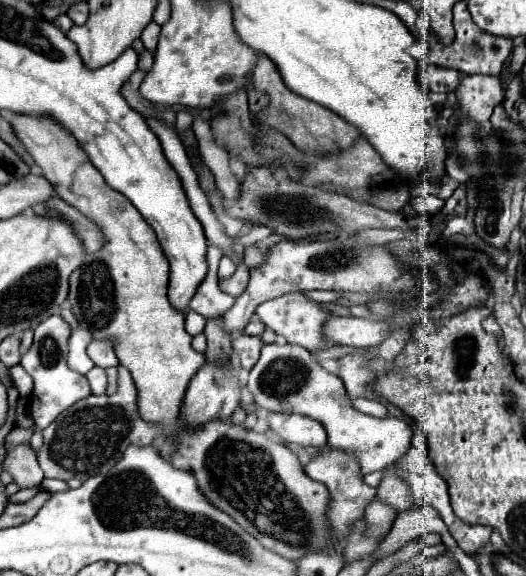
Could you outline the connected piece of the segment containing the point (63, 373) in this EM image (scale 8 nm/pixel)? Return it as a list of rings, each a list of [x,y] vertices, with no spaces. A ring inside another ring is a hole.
[[[54,314],[34,328],[34,344],[20,360],[24,370],[34,378],[30,412],[34,414],[34,422],[36,422],[38,430],[44,430],[46,426],[50,426],[62,410],[70,408],[74,402],[78,402],[90,394],[88,380],[84,376],[80,376],[78,372],[70,370],[66,364],[68,336],[70,336],[70,326],[62,320],[62,316]]]

